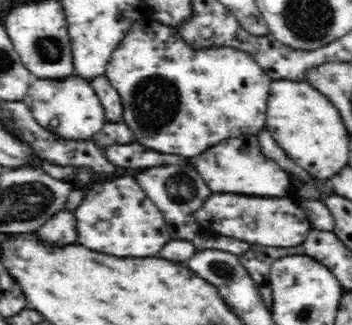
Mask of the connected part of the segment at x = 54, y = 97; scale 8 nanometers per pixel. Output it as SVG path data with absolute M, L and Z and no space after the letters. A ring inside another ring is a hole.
M74 75L65 79L43 79L33 78L28 87L26 98L22 100L28 104L34 112L34 118L46 126L48 130L62 134L64 138L90 138L106 128L110 120L106 118L106 112L100 97L90 83L90 80Z

